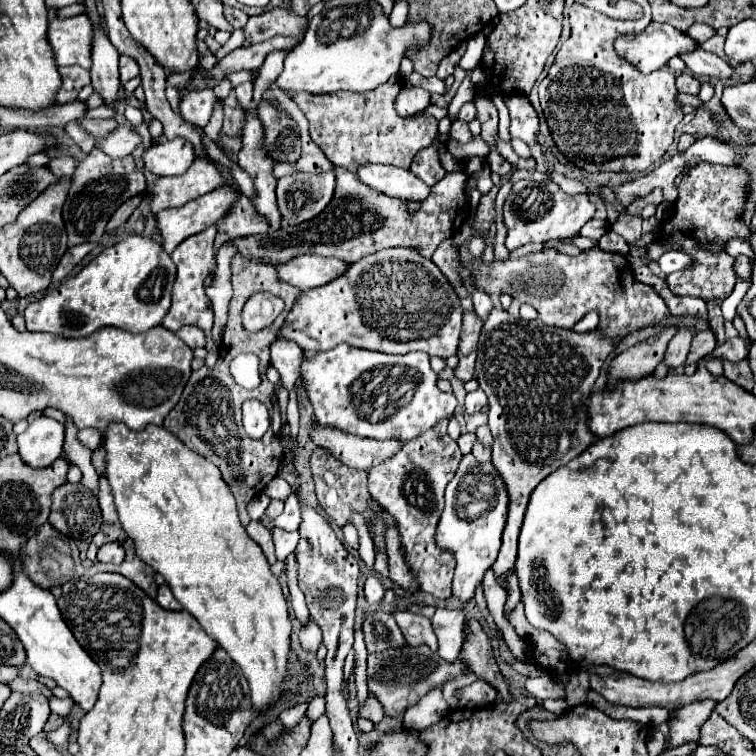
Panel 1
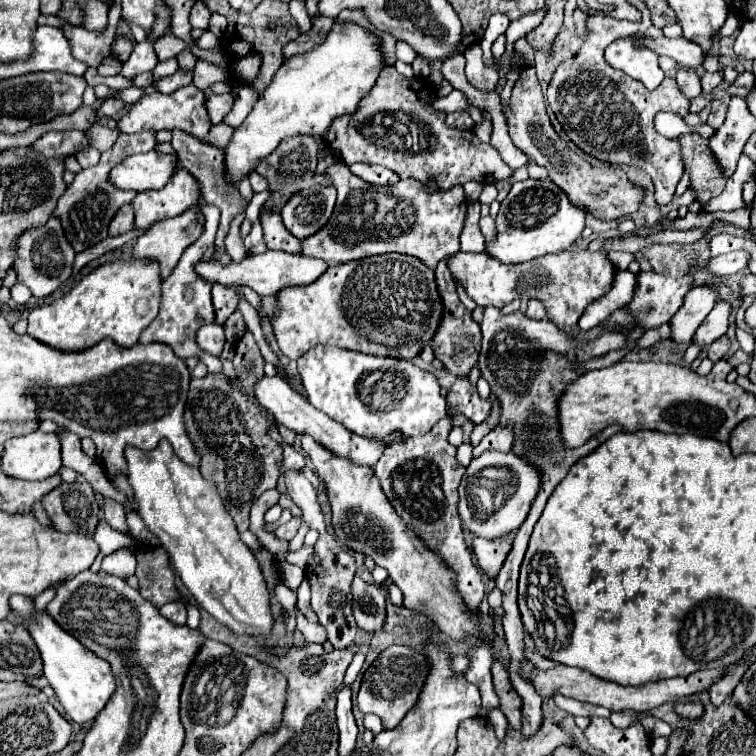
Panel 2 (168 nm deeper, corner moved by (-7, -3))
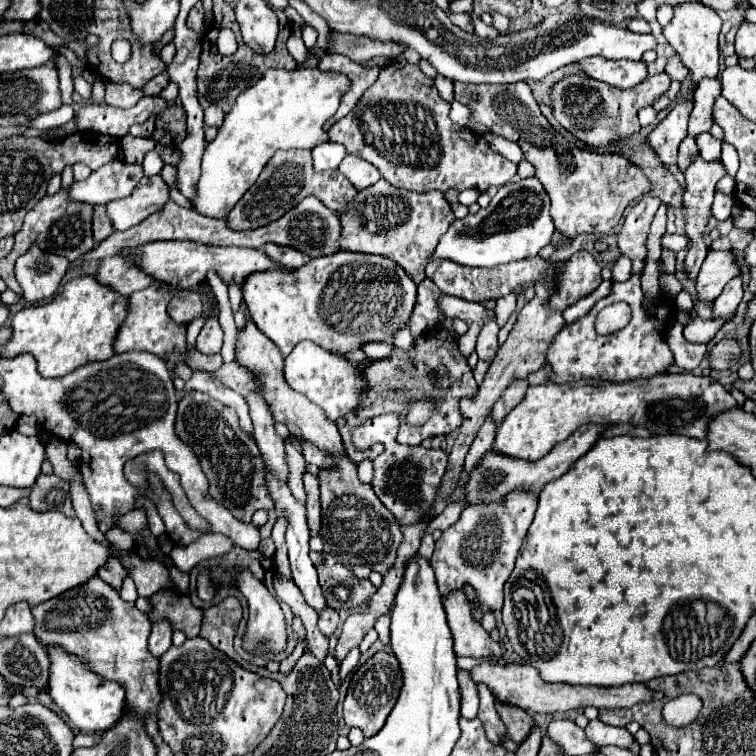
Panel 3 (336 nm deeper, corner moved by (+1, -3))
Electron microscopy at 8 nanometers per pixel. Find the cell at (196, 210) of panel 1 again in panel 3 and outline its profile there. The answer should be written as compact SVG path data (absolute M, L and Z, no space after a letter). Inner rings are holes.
M116 256L104 258L98 266L96 280L106 284L120 296L130 296L136 290L144 290L150 286L150 276L142 276L138 268L130 268L130 264L122 264Z

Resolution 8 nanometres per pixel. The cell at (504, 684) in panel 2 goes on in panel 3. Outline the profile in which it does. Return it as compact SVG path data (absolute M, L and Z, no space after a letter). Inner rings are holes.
M496 704L496 710L502 718L502 722L506 724L506 730L508 730L508 738L514 740L516 744L522 744L530 730L534 728L534 720L528 712L522 712L518 708L510 708L506 704Z

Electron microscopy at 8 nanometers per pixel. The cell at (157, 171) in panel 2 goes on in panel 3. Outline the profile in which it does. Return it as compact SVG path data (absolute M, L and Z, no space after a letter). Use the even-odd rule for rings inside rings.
M122 160L110 162L94 170L86 180L70 186L68 198L84 204L108 204L118 198L130 196L134 184L142 178L142 166L132 166Z

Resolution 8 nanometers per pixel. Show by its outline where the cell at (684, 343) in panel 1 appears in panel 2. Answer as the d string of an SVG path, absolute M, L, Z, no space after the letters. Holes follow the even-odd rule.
M718 302L712 312L706 316L706 320L700 324L700 328L696 330L692 344L706 348L708 344L712 344L716 338L724 336L728 330L728 316L730 316L730 306L726 302Z

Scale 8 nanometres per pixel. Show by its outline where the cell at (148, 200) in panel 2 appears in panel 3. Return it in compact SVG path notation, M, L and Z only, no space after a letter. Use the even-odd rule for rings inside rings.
M156 174L142 178L128 198L106 204L106 214L114 230L128 230L134 224L140 224L146 216L158 212L158 208L162 208L168 198L168 186L162 176Z

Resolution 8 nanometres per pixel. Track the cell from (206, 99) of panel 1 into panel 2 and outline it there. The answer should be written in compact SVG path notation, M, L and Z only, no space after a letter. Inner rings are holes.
M188 84L172 94L150 94L150 96L144 96L142 100L138 100L130 112L126 110L120 118L118 118L118 126L124 134L136 134L136 132L146 132L146 130L174 130L174 128L180 128L196 138L206 138L208 136L208 130L210 130L210 116L208 116L208 110L206 110L206 92L196 88L194 84Z

